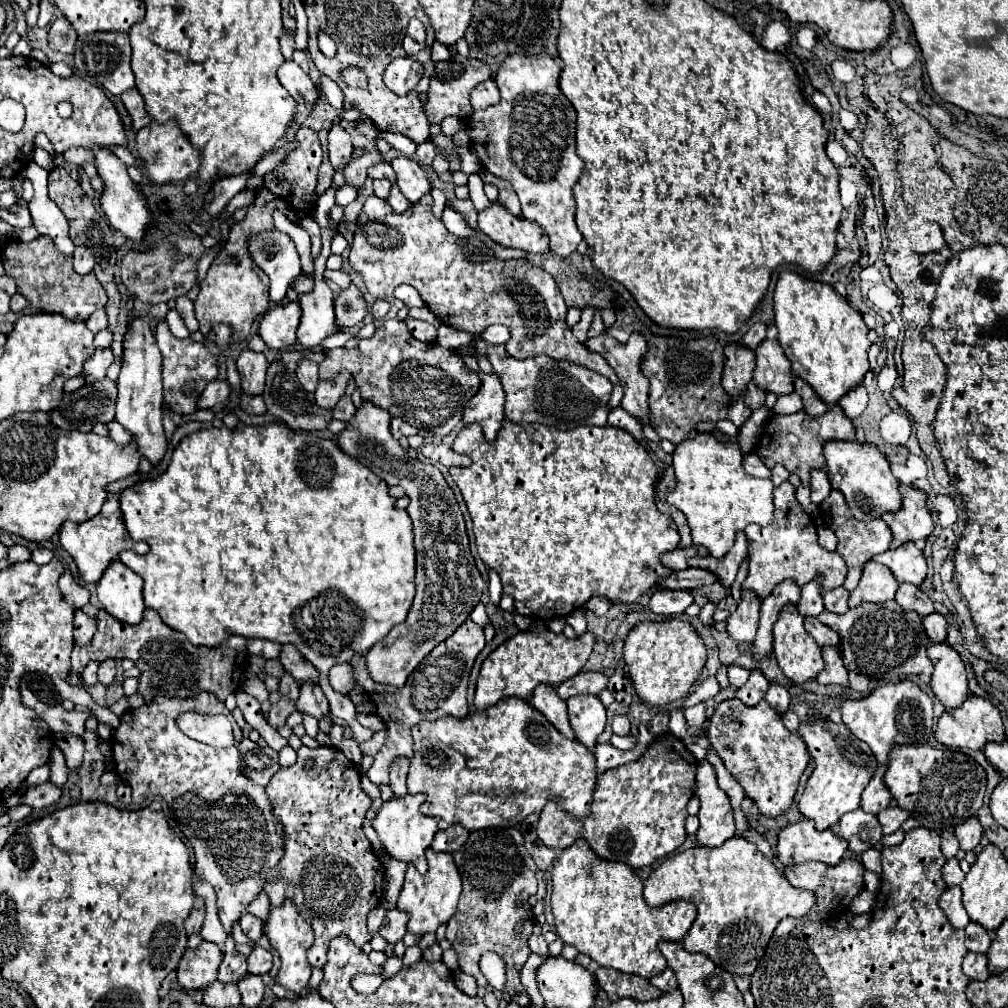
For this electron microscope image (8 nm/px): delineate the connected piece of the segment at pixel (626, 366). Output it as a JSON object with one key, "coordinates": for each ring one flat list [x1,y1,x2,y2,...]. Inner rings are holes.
{"coordinates":[[604,330,598,338,590,338,590,340,587,340,586,346,588,346,590,350,602,354,602,356,608,360,608,364,612,366,612,370,616,372,618,380,622,382,622,386,624,386,622,408,626,408,626,410,628,410,632,416,636,416,638,420,648,420,648,378,646,378,646,376,642,374,642,370,640,370,640,364,642,364,644,356,646,356,648,346,646,346,646,338,644,338,642,334,634,334,634,336,634,338,630,336,626,344,622,344,622,342,614,340,614,338]]}

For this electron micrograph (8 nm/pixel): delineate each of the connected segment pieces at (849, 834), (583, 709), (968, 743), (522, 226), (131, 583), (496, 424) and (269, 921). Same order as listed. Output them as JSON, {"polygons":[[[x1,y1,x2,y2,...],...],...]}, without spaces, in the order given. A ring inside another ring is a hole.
{"polygons":[[[858,808,840,818,838,836,846,838,850,842,850,850,856,856,860,856,868,848,872,848,876,842,880,842,882,828,874,814,868,814,862,808]],[[572,696,566,702,576,738,594,752,596,738,606,726,606,708,598,696]],[[968,694,968,698,964,700,962,706,954,708,954,710,946,710,938,724,936,724,936,740,944,746,952,746,952,748,972,748,972,750,980,750,984,748,986,742,1004,742,1004,726,1002,726,1002,718,998,708,980,696]],[[498,202,478,212,478,228,504,248,522,248,532,254,548,252,550,238,544,228,538,222,510,214]],[[120,560,104,570,104,576,96,584,100,606,124,624,138,624,144,612,142,580]],[[480,374,482,378,482,386,476,392,476,396,472,396,472,400,468,400,466,408,464,408,464,422,472,424,478,422,486,434,488,440,494,440,502,422,504,422,504,388,498,380,498,376,492,374]],[[284,900,284,904,280,904,280,906,270,906,268,918,264,922,264,934,270,940,272,950,276,950,280,954,282,966,280,966,280,970,276,974,276,980,286,990,302,992,308,986,308,980,310,980,310,964,306,960,306,952,312,946,314,934,312,934,310,924,298,914,298,910,296,910,292,900]]]}

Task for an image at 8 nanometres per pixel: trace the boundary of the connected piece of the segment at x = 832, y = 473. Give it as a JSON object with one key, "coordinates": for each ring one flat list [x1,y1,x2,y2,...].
{"coordinates":[[828,440,824,444,826,456,826,472,832,488,840,490,850,506,850,512,858,520,880,518,888,510,898,510,902,504,902,496,898,492,898,480,890,472,890,464,886,456,868,442,844,442,844,440]]}

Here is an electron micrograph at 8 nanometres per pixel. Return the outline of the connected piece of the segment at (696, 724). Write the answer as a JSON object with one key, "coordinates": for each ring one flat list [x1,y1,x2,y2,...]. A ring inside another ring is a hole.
{"coordinates":[[696,704,696,706,690,706,690,708,684,708,682,710,688,724,690,724,690,732,698,732,704,722,706,722,706,712,704,712,704,704]]}

